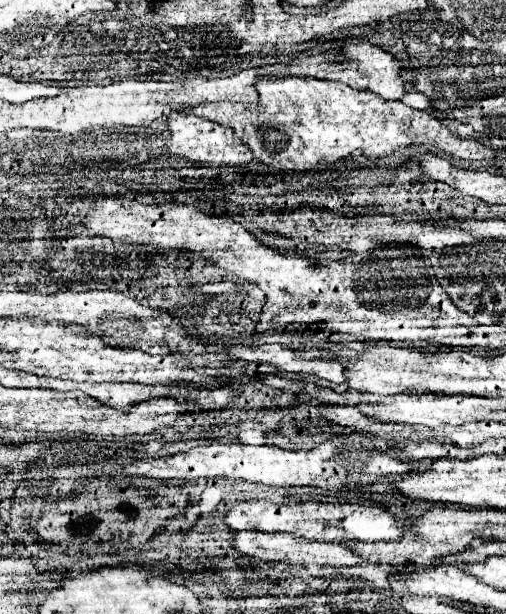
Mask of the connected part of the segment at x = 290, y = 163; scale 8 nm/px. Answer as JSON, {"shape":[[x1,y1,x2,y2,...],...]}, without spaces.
{"shape":[[264,78,258,84,258,92,260,104,256,108,248,108,247,103,214,102,185,107,179,112,232,128,254,152,256,160,296,172,320,162,336,162,356,152,368,158,382,158,412,144,424,144,442,156,488,160,488,148,478,140,458,138,434,114,414,110,404,102,378,98,370,90,354,90,342,82,314,78]]}

